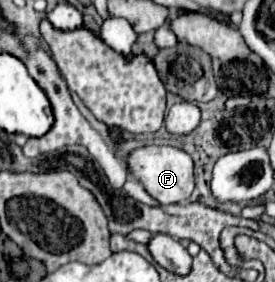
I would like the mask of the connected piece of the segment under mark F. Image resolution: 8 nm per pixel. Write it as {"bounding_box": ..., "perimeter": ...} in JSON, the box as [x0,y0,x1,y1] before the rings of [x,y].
{"bounding_box":[128,146,194,204],"perimeter":[[[142,146],[128,154],[128,172],[142,182],[144,190],[160,204],[186,202],[194,190],[194,162],[192,158],[174,146]]]}

